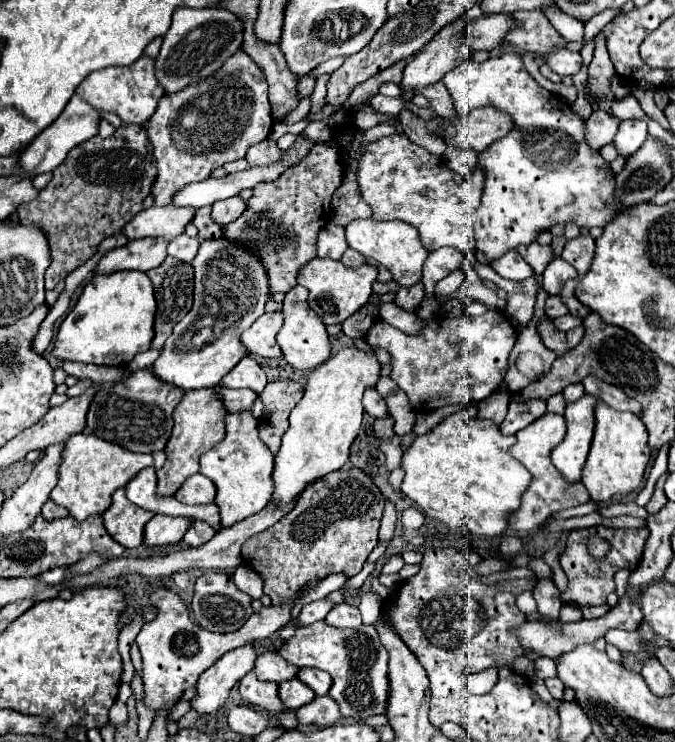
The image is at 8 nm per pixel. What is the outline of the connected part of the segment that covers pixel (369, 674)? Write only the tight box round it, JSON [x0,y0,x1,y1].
[278,620,388,718]

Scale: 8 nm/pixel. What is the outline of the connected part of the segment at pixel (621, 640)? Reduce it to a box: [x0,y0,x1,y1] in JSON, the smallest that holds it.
[606,622,654,652]

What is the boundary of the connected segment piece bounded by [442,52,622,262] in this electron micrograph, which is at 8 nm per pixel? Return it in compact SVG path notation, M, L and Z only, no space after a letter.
M504 52L498 58L488 58L484 62L474 62L472 58L458 64L450 74L442 78L444 86L450 90L454 108L458 116L466 116L474 108L496 108L502 112L508 112L514 128L500 138L498 142L492 142L490 148L486 148L482 154L478 154L480 168L484 170L484 192L482 192L482 204L474 212L474 232L476 232L476 248L482 250L488 258L488 262L500 258L510 248L516 248L520 244L530 244L536 240L536 236L544 230L550 230L556 222L568 222L574 220L580 228L592 228L600 226L604 228L622 206L614 202L612 190L614 190L614 178L608 174L608 164L600 158L598 152L590 150L584 140L584 122L576 118L568 106L568 110L548 92L544 90L524 68L522 58L516 52Z

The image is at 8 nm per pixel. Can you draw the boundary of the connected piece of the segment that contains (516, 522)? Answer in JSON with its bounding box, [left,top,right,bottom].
[508,412,590,530]

